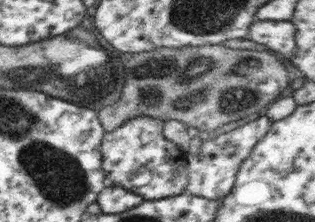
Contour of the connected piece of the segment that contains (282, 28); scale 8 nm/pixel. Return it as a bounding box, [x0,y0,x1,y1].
[246,20,295,60]

